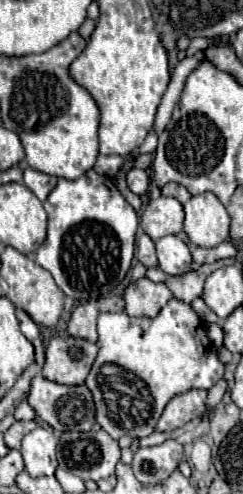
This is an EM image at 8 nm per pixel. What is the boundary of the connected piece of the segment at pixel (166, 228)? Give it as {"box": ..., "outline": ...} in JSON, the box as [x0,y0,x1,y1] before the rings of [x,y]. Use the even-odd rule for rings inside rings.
{"box":[139,197,183,241],"outline":[[[157,197],[149,201],[139,225],[153,241],[157,241],[165,235],[177,235],[183,229],[183,217],[183,205],[177,199]]]}

